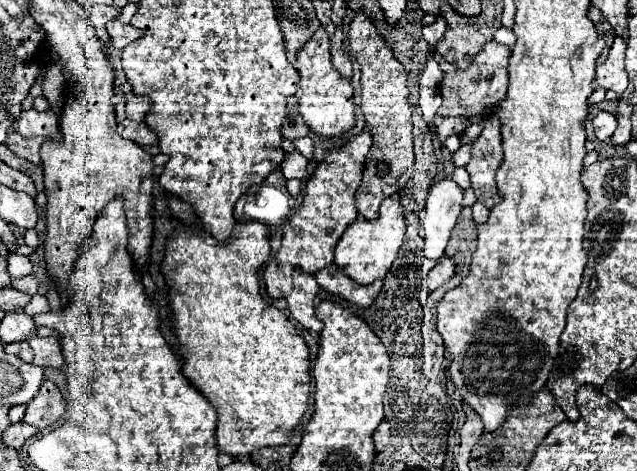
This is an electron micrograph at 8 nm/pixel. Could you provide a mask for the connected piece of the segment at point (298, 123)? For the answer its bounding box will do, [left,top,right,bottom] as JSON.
[282,114,310,140]

